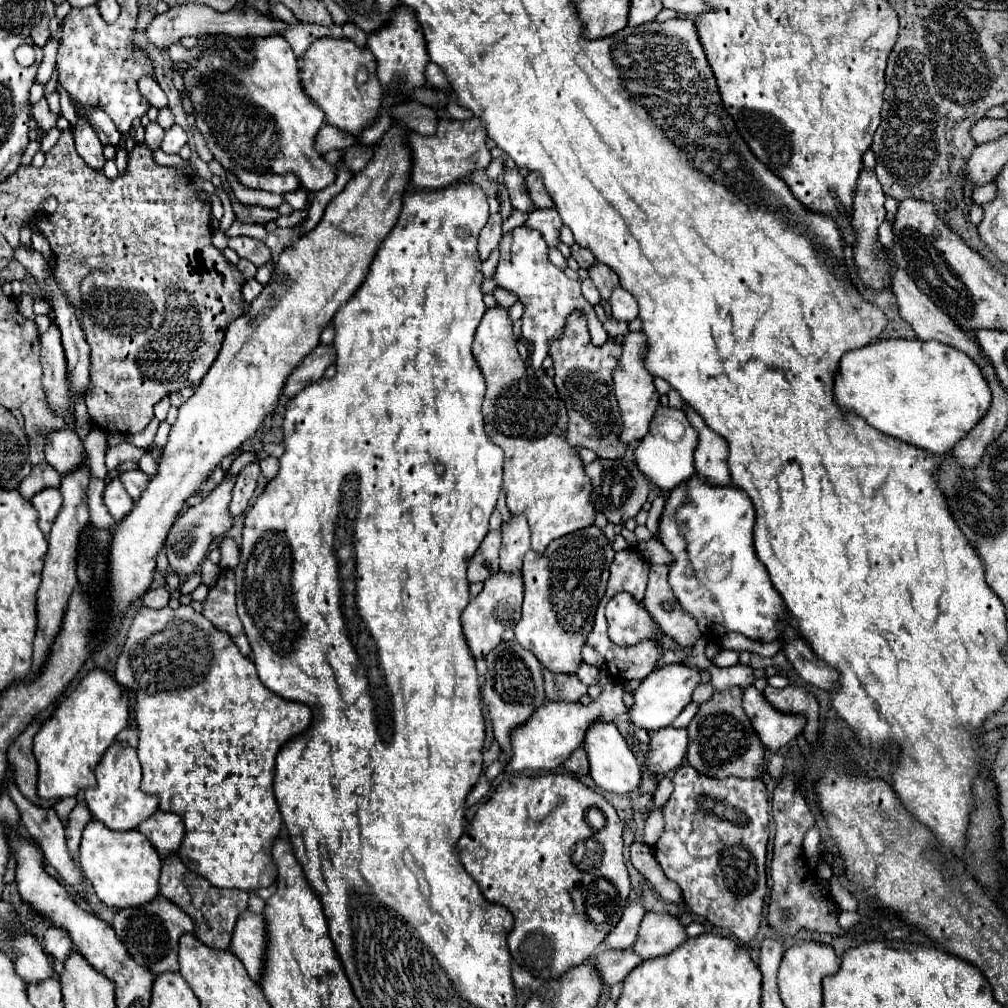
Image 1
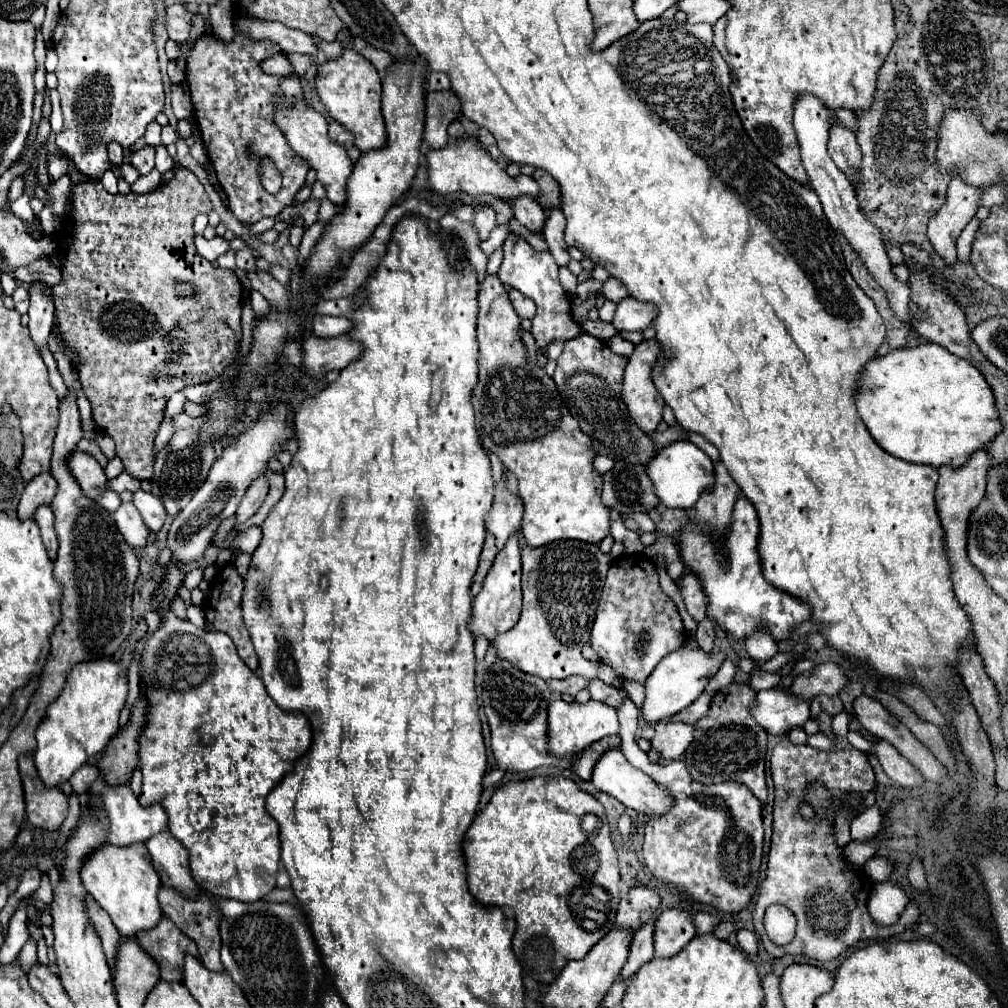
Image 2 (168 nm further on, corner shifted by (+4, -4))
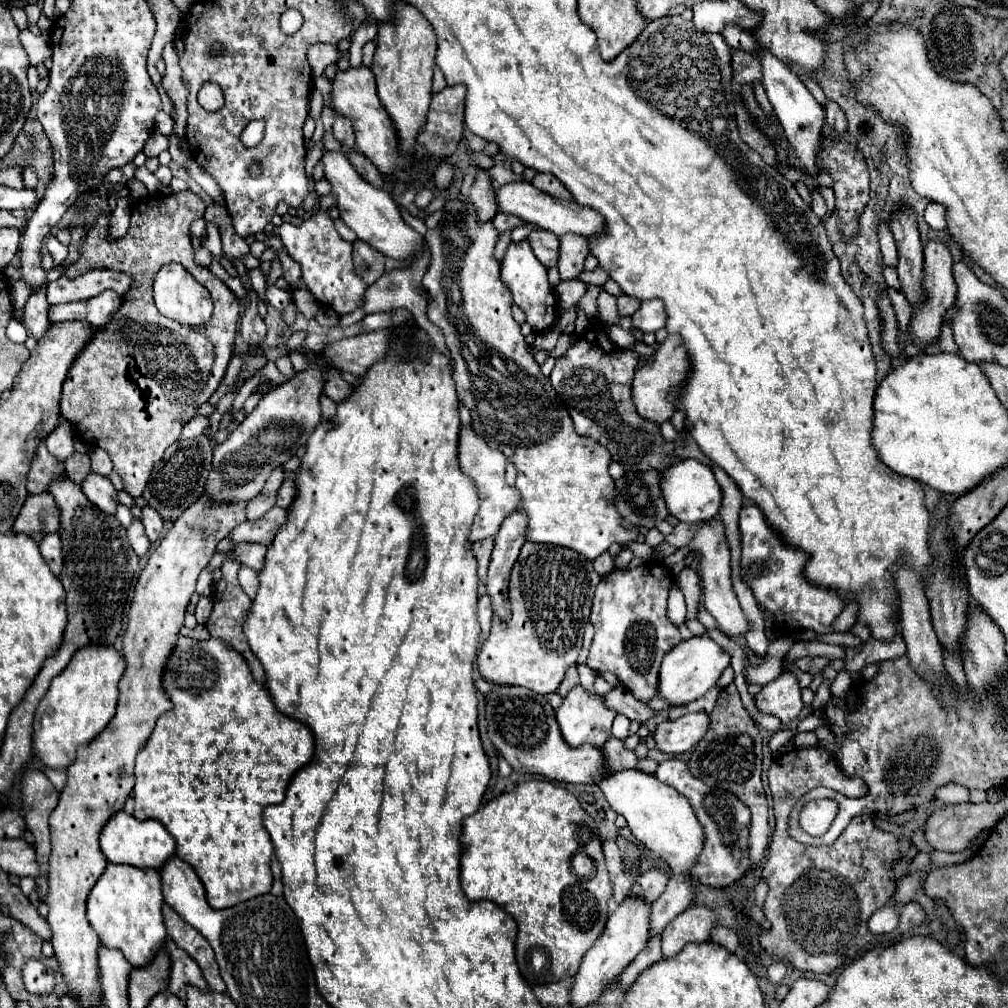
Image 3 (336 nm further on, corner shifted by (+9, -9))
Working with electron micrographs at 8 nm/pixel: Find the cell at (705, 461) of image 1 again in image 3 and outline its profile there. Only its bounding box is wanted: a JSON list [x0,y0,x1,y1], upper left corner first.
[689,519,751,637]

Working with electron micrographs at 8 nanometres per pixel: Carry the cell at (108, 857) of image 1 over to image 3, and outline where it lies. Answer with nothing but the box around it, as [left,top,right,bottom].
[87,863,167,969]

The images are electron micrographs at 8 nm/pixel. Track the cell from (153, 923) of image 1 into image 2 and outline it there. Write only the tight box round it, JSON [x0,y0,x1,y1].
[134,916,198,982]

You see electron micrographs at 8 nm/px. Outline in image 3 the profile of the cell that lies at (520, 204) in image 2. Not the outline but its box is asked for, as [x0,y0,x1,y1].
[529,231,559,267]

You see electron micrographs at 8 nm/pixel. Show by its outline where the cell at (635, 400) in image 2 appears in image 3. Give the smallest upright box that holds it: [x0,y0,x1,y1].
[633,335,689,423]

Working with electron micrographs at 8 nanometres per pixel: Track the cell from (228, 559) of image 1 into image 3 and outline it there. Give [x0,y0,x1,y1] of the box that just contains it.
[239,565,259,599]

